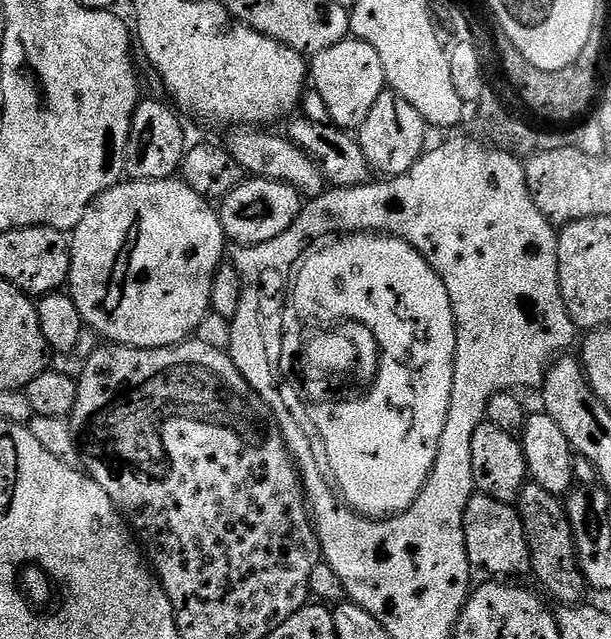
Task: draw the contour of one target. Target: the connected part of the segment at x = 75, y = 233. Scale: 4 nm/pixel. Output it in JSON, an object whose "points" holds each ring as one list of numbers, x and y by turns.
{"points":[[181,178,168,180,131,180,119,182,107,192,101,192,84,210,84,218,72,230,70,236,70,279,68,295,74,300,76,310,82,315,82,323,93,330,103,341,112,344,123,344,129,348,170,348,173,344,181,344,197,333,198,327,211,311,210,295,216,270,224,263,228,252,226,232,222,229,222,217,207,197,196,194]]}

